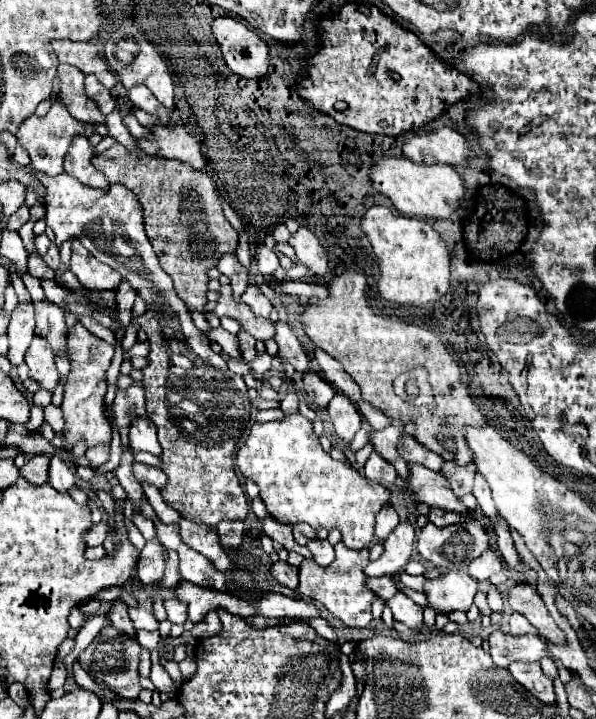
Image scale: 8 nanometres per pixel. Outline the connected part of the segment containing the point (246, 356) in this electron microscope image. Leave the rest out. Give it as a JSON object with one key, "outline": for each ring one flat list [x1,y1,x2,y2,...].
{"outline":[[238,331,238,333,236,333,236,339,238,339,238,345,240,345,242,359,244,359,246,363,254,361,254,357,256,357,256,347,254,347,256,339,254,339,252,335,248,335,246,331]]}

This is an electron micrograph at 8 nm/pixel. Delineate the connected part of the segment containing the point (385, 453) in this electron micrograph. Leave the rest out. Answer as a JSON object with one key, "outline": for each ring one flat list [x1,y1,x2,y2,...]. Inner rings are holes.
{"outline":[[386,427,386,429,378,429,378,431,370,433,370,443,372,443,374,451,378,455,382,455,382,459,392,463,396,467,398,475,402,479,406,479,408,477,408,463,396,451,398,439,400,439,400,429,398,427]]}

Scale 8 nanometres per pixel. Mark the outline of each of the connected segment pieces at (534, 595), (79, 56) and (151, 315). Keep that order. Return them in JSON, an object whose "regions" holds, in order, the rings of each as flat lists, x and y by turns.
{"regions":[[[520,583,520,585,512,587,508,591,508,603,510,603,512,611,522,613,538,629,538,635,542,639,546,639,548,643,566,641,562,629,558,629,554,619,548,615,544,601,542,601,540,593,536,591,536,587,528,587,528,583]],[[52,41,52,49,58,55,60,63,68,63,78,67,82,73,92,73,106,87,112,89,116,85,114,73,108,69,100,49,94,43,74,43,74,41]],[[34,173,38,181,46,187,46,223,56,233,56,241,52,247,58,247,60,243,68,239,80,239,80,243,102,263,112,267,122,275,124,281,132,285,132,289,138,293,138,297,144,299,146,311,140,317,140,327,146,331,150,353,148,353,148,367,142,369,142,385,146,395,146,415,150,421,156,423,158,429,158,441,162,447,162,471,168,477,166,487,162,487,162,499,180,513,182,519,204,523,204,525,218,525,224,519,246,519,248,513,248,501,244,495,244,489,240,485,240,479,234,471,234,449,238,439,244,433,244,427,250,421,250,399,248,399,248,387,242,381,240,375,232,373,224,361,222,355,214,353,210,349,208,339,200,333,200,329,192,323,190,313,186,311,186,303,176,295,170,275,160,267,158,257,152,251,152,245,144,231,142,221,142,209,138,199,132,195,132,191,126,191,122,185,112,185,106,191,90,189,82,185,78,179,62,173,56,177,48,177,42,173]]]}

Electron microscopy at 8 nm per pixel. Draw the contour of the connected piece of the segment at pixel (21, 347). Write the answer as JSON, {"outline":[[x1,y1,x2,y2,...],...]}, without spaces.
{"outline":[[20,303,12,311,12,321,8,325,8,361,12,365,20,365,24,361,24,353,34,339,34,305]]}

